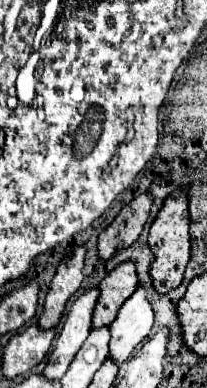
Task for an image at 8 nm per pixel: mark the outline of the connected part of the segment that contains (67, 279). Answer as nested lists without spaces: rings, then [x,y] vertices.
[[[77,246],[73,254],[67,260],[61,260],[61,264],[57,266],[57,272],[51,280],[51,288],[43,304],[43,314],[39,318],[41,328],[57,326],[67,300],[81,288],[81,282],[83,282],[81,270],[83,270],[85,252],[87,252],[85,246]]]

